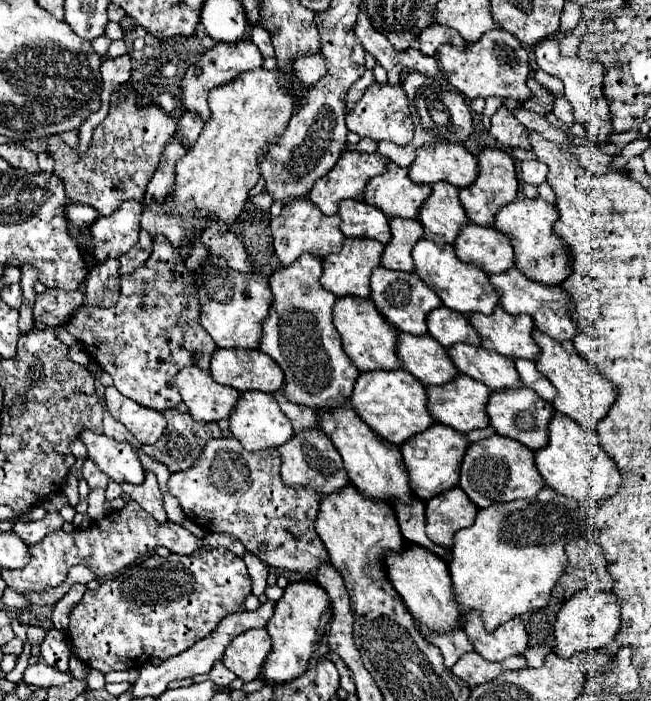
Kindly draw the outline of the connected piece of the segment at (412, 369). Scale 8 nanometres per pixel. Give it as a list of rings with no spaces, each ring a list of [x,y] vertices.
[[[397,334],[397,358],[403,370],[413,374],[423,386],[443,386],[457,376],[445,348],[429,334]]]

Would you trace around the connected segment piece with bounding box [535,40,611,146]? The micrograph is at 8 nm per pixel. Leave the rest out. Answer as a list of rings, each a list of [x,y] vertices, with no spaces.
[[[541,40],[535,46],[535,56],[537,56],[539,68],[543,68],[547,74],[553,74],[559,80],[563,80],[563,84],[565,84],[565,96],[567,96],[567,100],[573,106],[575,122],[579,122],[587,130],[589,142],[593,146],[599,144],[599,142],[607,142],[611,130],[605,124],[607,116],[609,116],[609,102],[607,102],[605,94],[603,94],[605,66],[601,62],[589,62],[589,60],[581,58],[579,54],[575,54],[575,56],[563,56],[559,40]]]

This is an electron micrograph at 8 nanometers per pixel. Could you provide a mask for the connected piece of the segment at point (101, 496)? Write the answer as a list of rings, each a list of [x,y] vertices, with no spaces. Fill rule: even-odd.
[[[91,490],[89,492],[89,508],[87,508],[87,514],[91,516],[91,520],[103,520],[105,514],[107,514],[107,508],[105,508],[105,492],[103,490]]]

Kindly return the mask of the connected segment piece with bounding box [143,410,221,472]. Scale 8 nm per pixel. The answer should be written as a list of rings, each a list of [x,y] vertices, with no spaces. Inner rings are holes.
[[[165,410],[163,416],[167,418],[163,436],[151,446],[143,446],[143,450],[151,458],[163,462],[171,472],[189,468],[207,440],[221,438],[221,430],[215,422],[197,422],[189,412]]]

